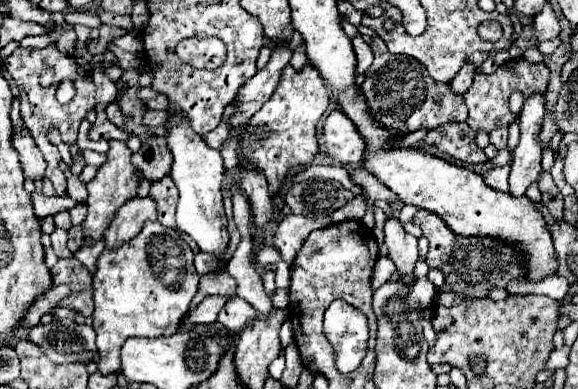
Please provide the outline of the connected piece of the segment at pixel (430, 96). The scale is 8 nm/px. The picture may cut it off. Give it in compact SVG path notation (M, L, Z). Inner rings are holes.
M374 38L370 48L374 52L374 62L366 70L362 92L366 96L370 112L380 124L396 132L414 132L418 128L438 128L446 122L466 120L468 110L464 98L460 94L454 94L450 84L432 80L424 64L410 56L390 54L382 38Z

